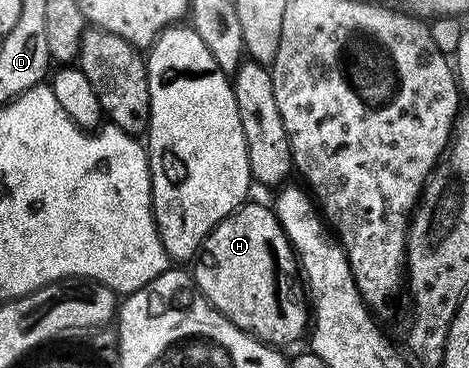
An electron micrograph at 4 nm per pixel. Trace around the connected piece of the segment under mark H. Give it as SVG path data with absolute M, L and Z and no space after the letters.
M247 202L243 204L241 208L237 208L231 216L221 220L220 223L218 223L218 225L208 234L208 238L204 243L202 243L202 247L198 249L198 255L192 264L192 279L194 281L194 287L202 293L205 300L208 301L208 303L211 304L221 316L227 316L237 328L244 330L245 332L249 332L250 335L262 341L263 344L283 346L282 344L290 344L293 340L298 340L301 336L303 339L303 337L307 335L308 304L304 299L303 285L300 283L299 277L296 275L296 257L294 255L294 247L290 245L290 239L284 234L284 230L280 226L278 217L274 214L273 207L266 205L265 208L262 204Z

